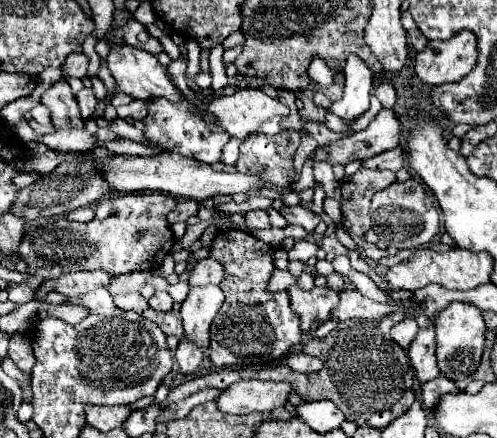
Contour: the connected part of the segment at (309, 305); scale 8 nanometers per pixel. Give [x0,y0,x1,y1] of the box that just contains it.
[290,287,338,333]

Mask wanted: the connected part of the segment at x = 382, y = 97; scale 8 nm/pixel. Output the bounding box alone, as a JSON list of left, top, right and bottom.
[374,83,396,109]

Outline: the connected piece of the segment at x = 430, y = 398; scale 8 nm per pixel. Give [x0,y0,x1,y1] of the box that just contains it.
[420,375,456,409]

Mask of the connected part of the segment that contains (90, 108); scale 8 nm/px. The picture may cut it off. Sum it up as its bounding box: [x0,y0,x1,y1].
[76,87,98,119]

